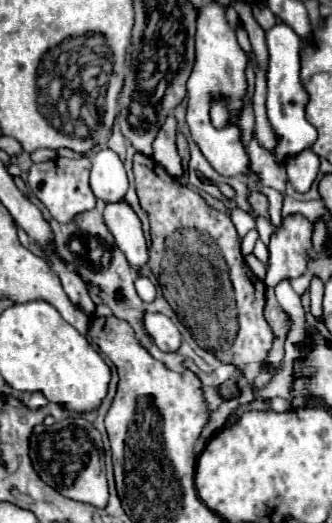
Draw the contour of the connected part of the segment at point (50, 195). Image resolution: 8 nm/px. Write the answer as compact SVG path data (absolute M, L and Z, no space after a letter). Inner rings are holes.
M52 159L46 163L34 163L28 171L28 185L34 191L34 195L48 207L52 217L60 223L72 221L78 213L90 211L96 205L96 197L88 185L88 173L90 173L90 159Z

